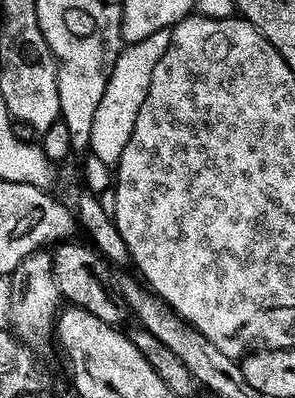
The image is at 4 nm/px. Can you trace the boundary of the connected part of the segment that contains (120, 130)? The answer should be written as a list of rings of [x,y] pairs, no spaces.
[[[165,28],[121,49],[92,123],[89,151],[100,158],[100,162],[114,166],[120,154],[124,154],[124,146],[128,146],[128,138],[132,138],[132,126],[136,126],[136,114],[140,114],[140,106],[144,106],[144,98],[148,98],[148,86],[152,86],[152,70],[156,70],[156,62],[164,58],[164,50],[168,50],[169,45],[170,29]]]

